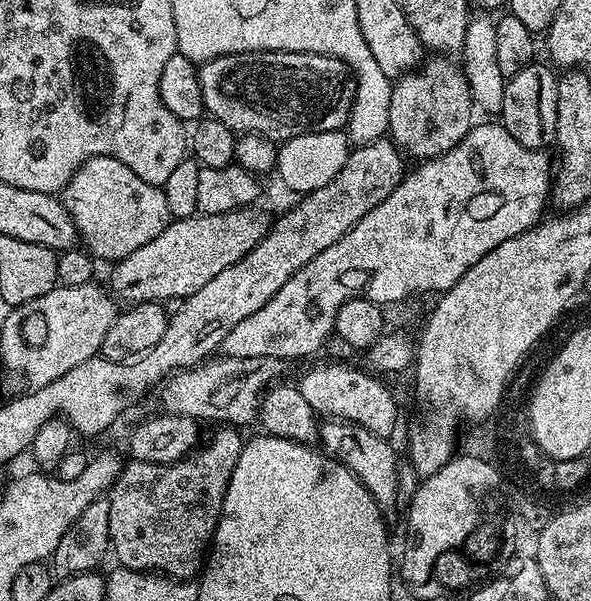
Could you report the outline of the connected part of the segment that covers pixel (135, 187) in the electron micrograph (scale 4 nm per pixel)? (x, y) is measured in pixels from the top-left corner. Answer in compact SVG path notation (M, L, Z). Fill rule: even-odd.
M93 157L85 161L62 188L60 200L76 227L78 241L99 262L123 261L125 257L132 255L132 251L144 247L144 243L152 243L152 239L156 239L156 235L160 235L160 231L164 231L172 220L162 188L148 184L140 179L140 175L136 175L136 171L132 171L132 167L124 167L120 159L111 157Z

